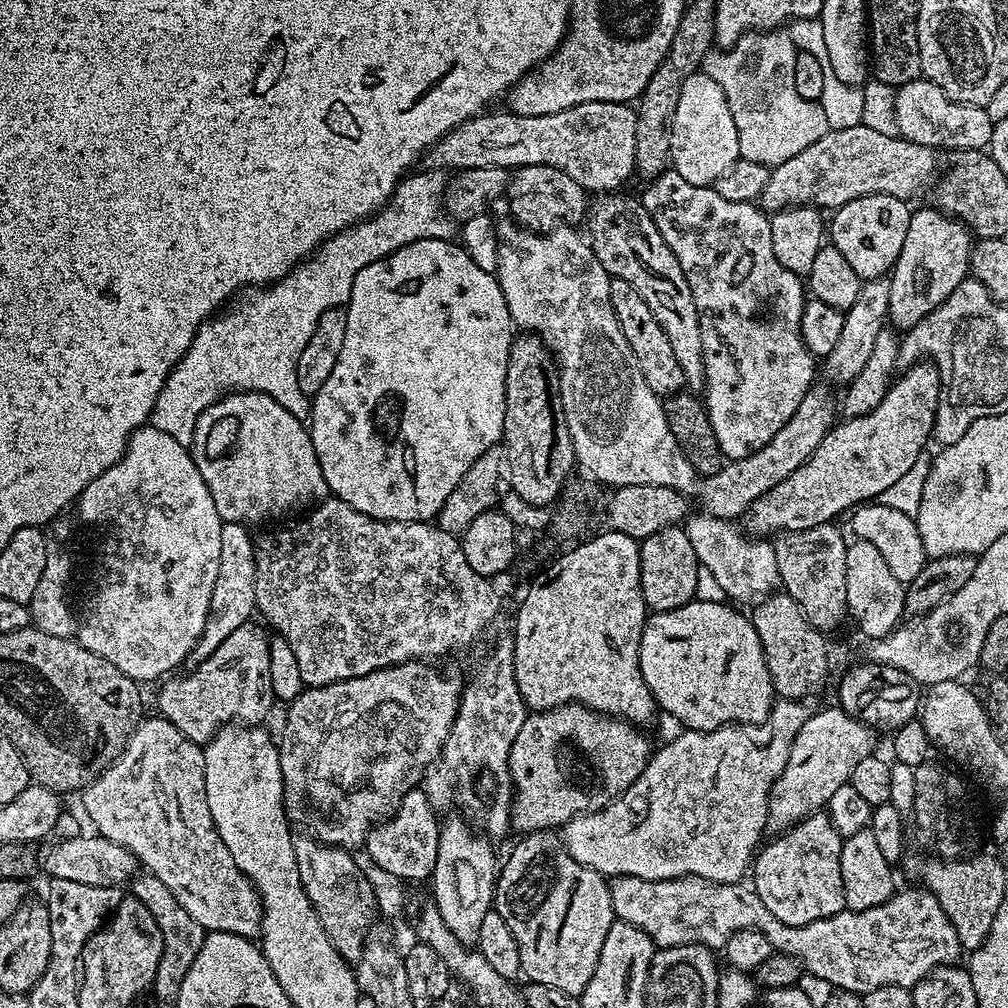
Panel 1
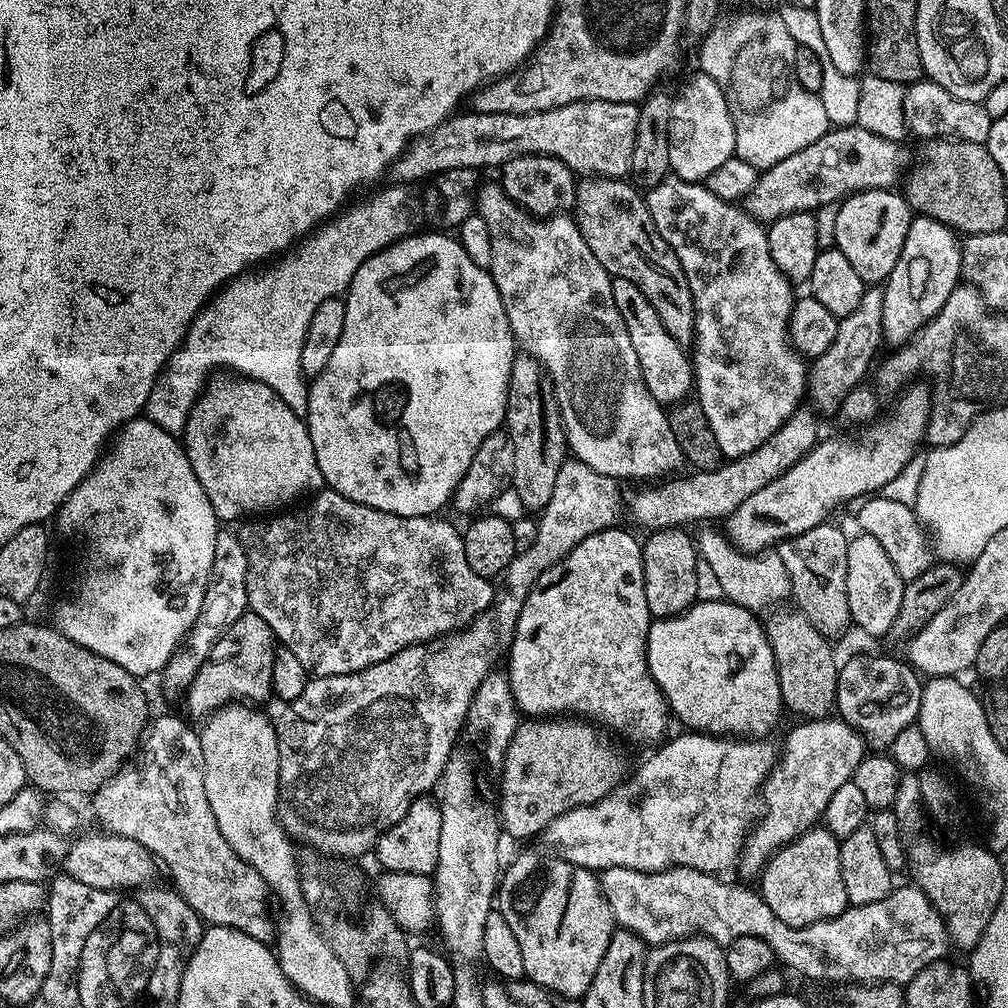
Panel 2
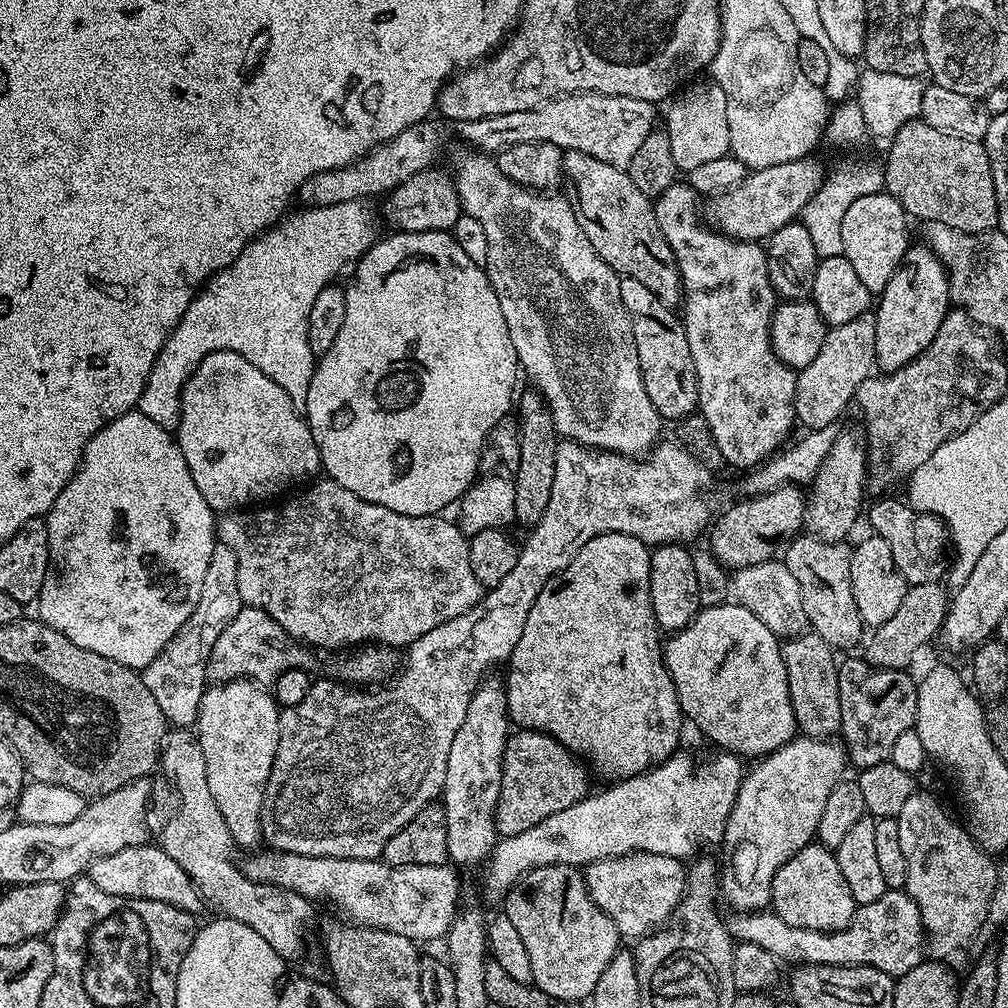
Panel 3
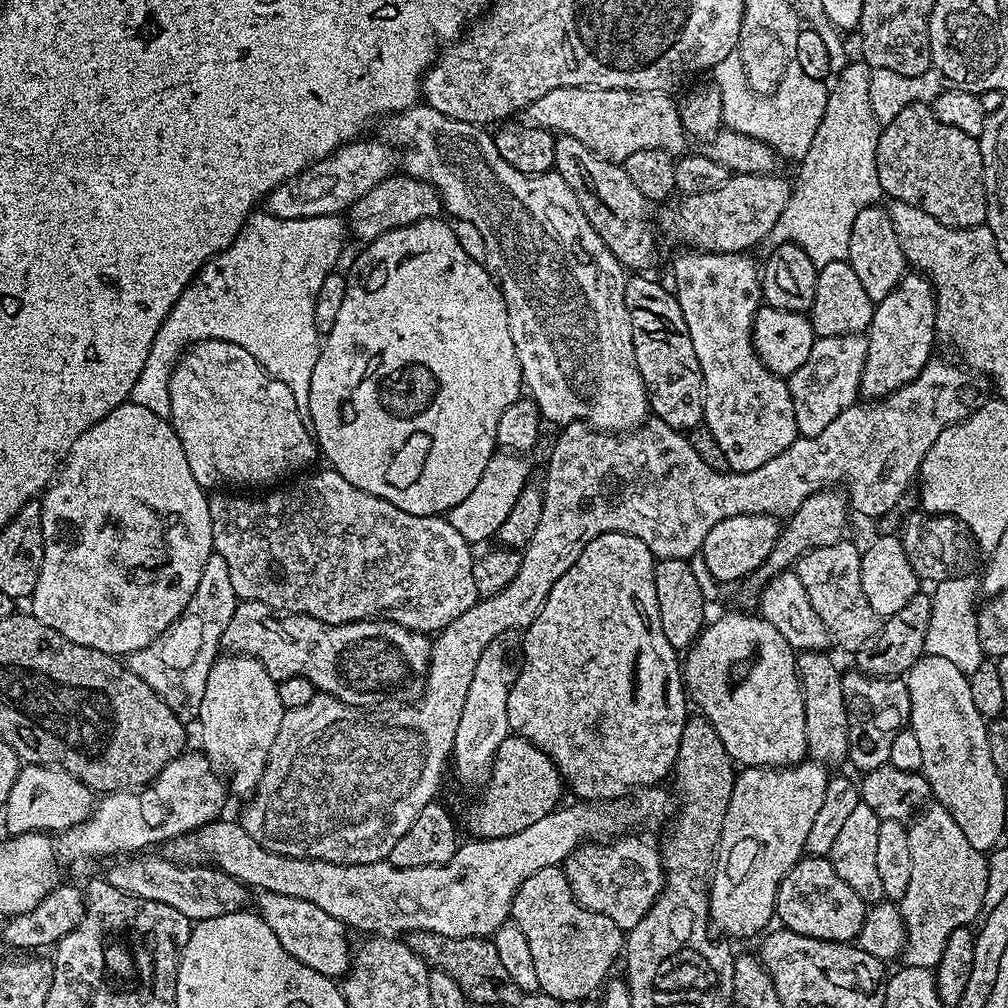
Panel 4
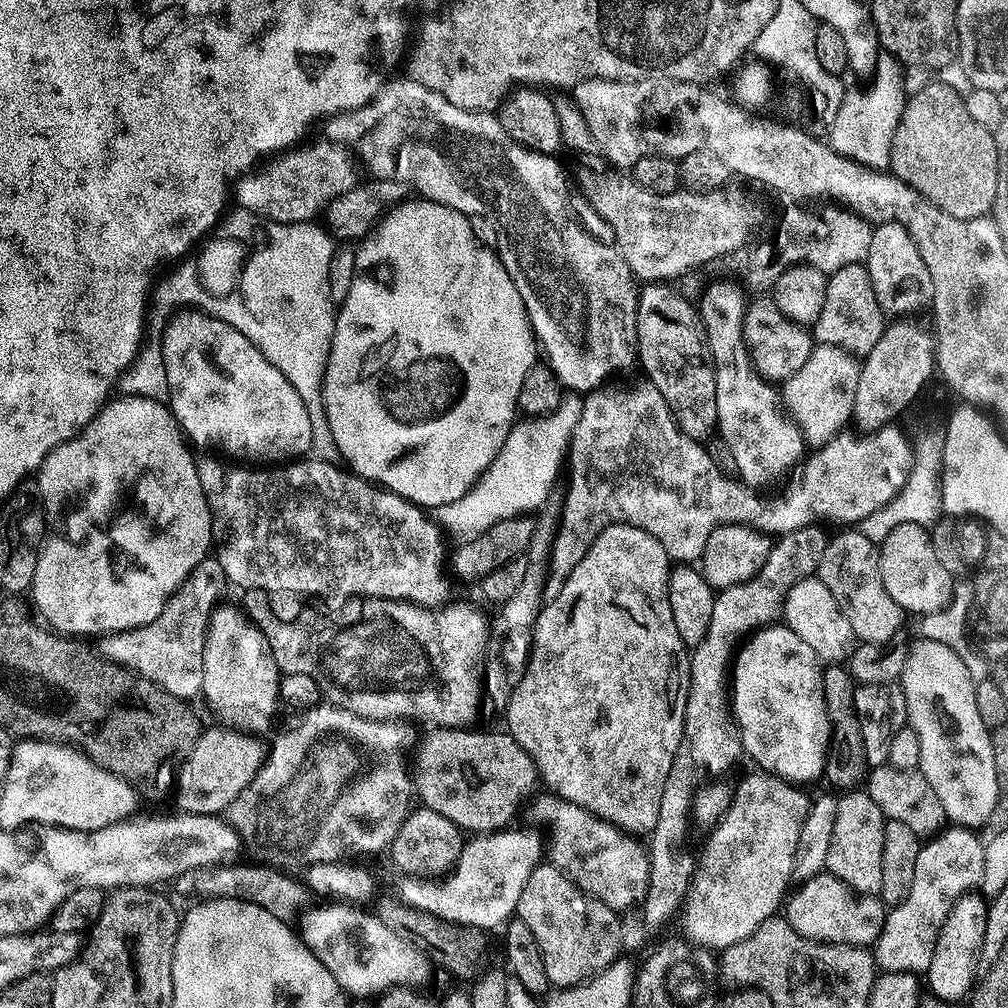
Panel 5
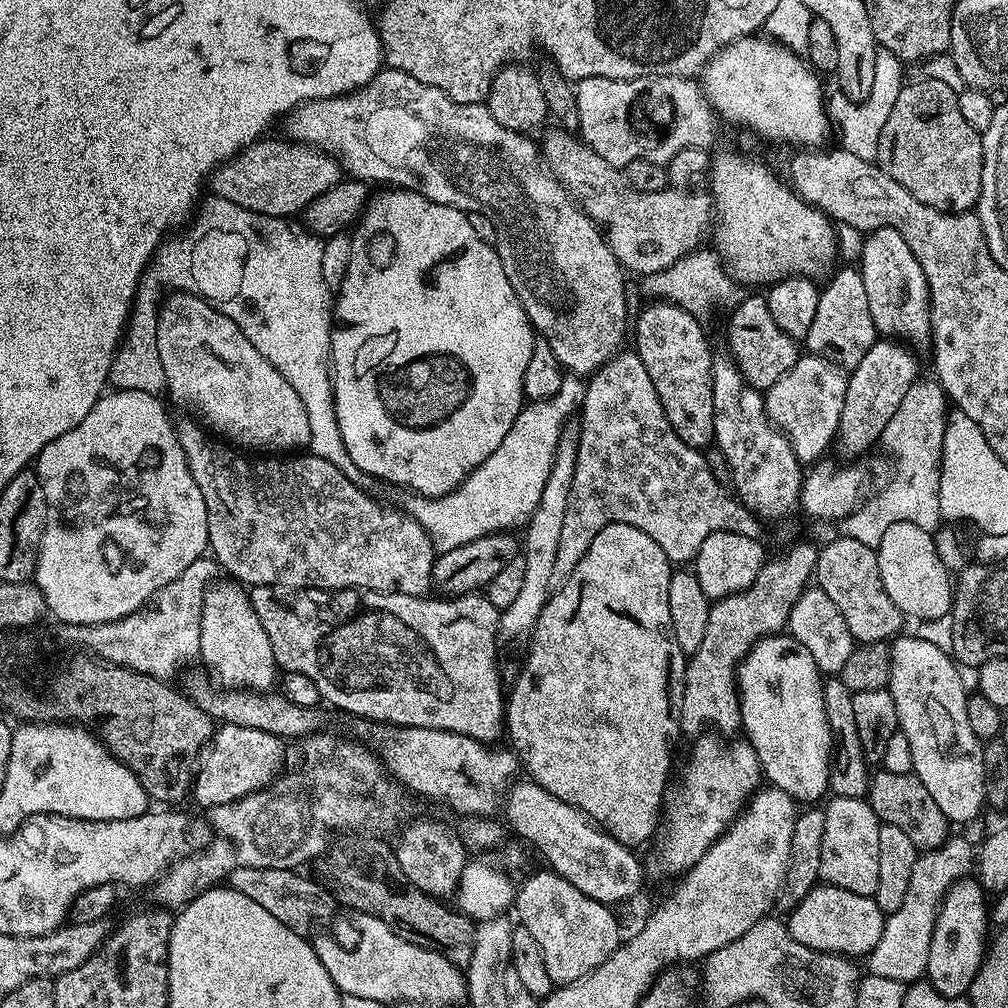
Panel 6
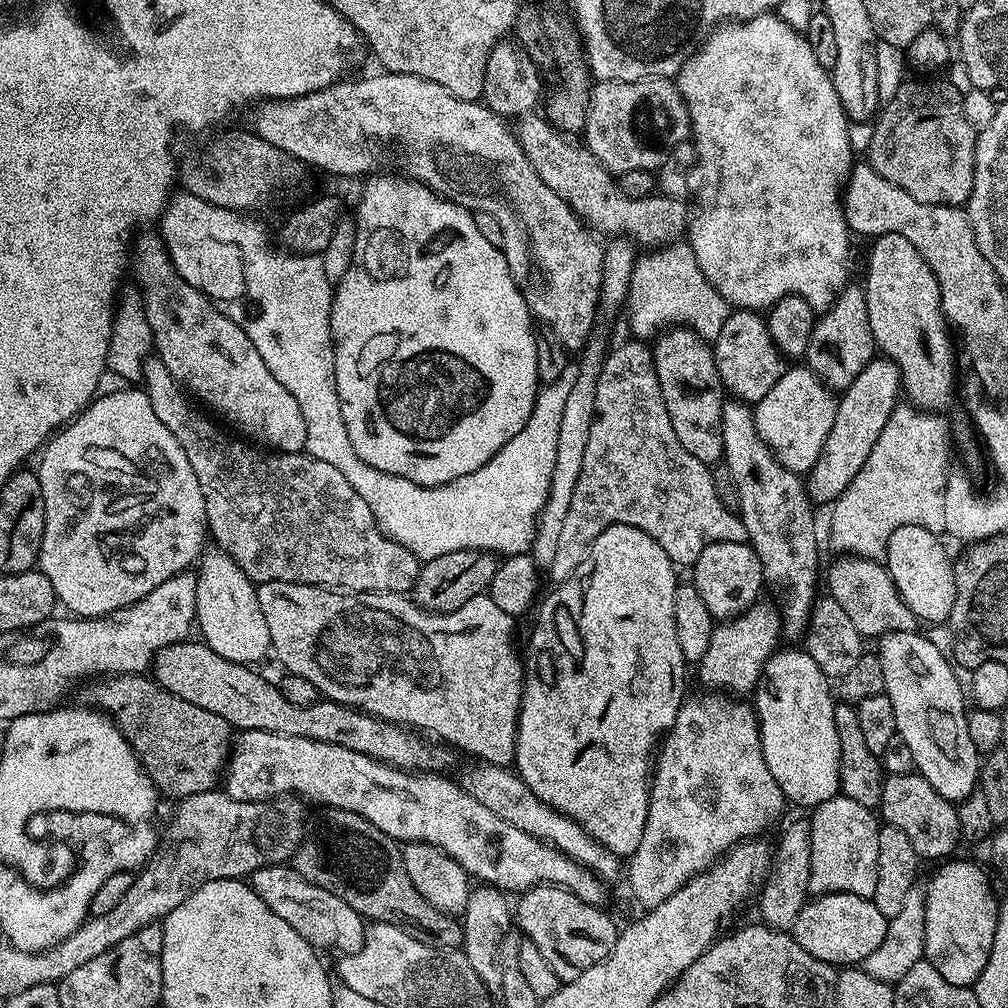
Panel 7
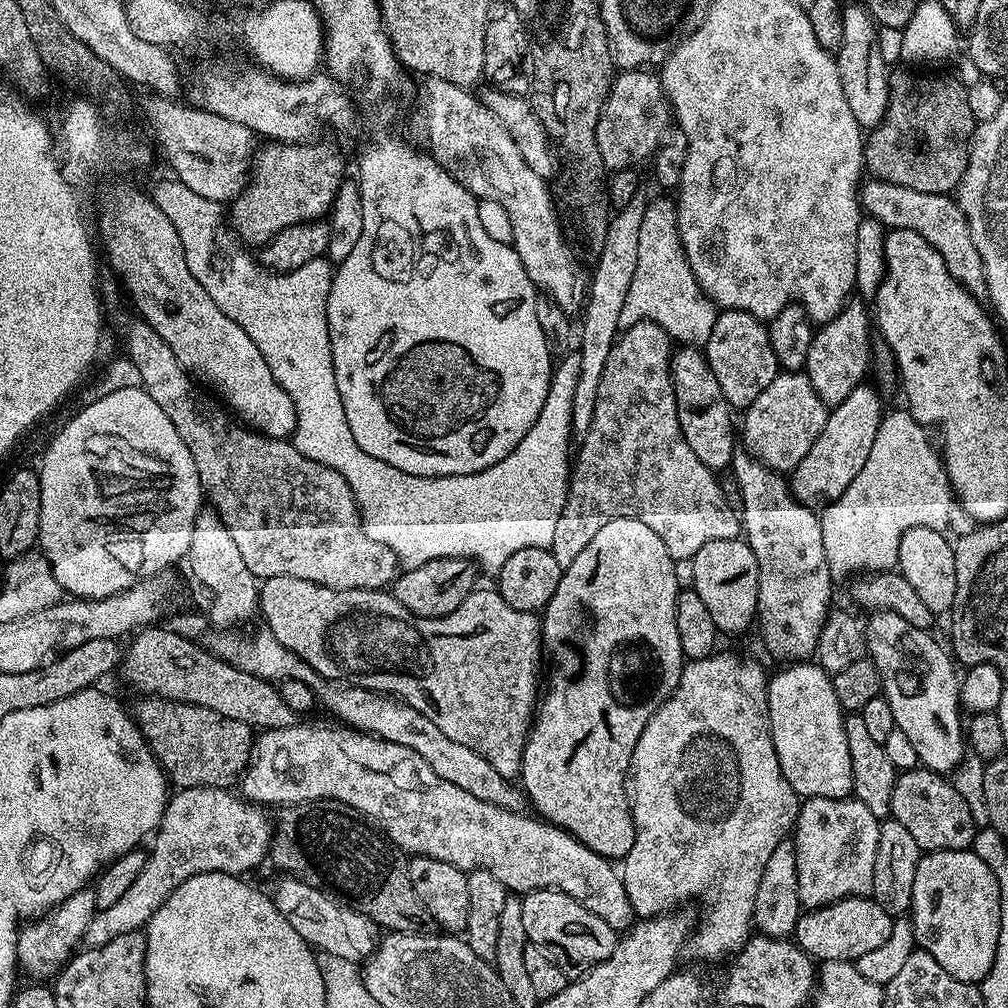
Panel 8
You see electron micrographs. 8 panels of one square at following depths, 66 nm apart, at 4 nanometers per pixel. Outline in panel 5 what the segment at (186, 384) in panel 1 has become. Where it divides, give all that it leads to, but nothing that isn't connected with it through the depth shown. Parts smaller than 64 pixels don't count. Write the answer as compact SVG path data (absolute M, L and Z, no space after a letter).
M233 207L219 227L215 229L211 239L183 265L185 268L165 286L156 300L156 305L153 308L151 305L150 315L146 320L146 339L140 346L140 353L136 355L135 363L120 377L119 391L125 396L141 396L150 400L163 401L167 397L168 383L164 369L162 340L165 329L170 323L168 311L175 304L193 304L191 307L199 310L203 315L224 321L234 326L234 330L238 330L246 338L250 338L250 342L254 342L254 346L266 358L266 362L270 362L275 368L282 370L282 374L286 374L286 382L290 382L290 386L298 390L298 398L302 398L306 406L306 414L310 414L312 452L319 459L335 461L338 456L336 443L332 441L332 435L328 429L324 403L320 394L324 381L324 366L328 361L336 325L334 305L328 297L328 271L330 270L330 258L334 251L334 243L332 244L334 236L327 227L319 228L317 224L309 221L283 224L268 220L267 217L259 216L248 209Z

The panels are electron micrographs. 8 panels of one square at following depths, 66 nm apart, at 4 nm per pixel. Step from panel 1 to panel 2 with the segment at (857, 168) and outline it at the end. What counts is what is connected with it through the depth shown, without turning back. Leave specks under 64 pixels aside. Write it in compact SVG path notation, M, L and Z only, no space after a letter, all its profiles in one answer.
M859 126L833 127L825 136L818 138L818 142L810 142L806 150L798 150L798 154L790 154L790 158L782 158L782 162L763 169L756 177L754 190L750 190L750 194L744 197L742 207L752 219L771 222L786 214L815 213L817 210L827 209L854 192L864 191L865 188L891 189L895 185L892 183L901 179L902 169L905 167L904 156L899 147L901 145L897 141L879 137L878 134L872 134L870 130Z

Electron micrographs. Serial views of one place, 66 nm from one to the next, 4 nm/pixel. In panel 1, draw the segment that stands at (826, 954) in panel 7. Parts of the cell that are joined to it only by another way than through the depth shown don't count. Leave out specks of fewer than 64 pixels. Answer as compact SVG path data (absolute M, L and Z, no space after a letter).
M823 811L813 812L811 816L799 820L772 839L776 840L770 841L768 845L765 843L755 853L754 863L750 868L750 880L752 876L751 883L756 889L758 898L762 898L766 910L770 910L770 914L774 914L778 922L786 922L790 926L806 926L810 922L818 922L822 918L830 918L845 911L840 861L844 842L838 830L834 830L828 815Z

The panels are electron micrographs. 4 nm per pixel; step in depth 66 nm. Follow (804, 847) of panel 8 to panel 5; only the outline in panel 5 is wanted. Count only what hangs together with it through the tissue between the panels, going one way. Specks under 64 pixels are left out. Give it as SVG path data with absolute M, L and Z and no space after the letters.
M848 790L839 797L840 805L838 806L838 818L834 818L834 834L830 834L830 850L826 850L825 869L831 872L833 876L839 878L846 886L850 886L858 893L865 896L874 896L882 890L882 842L884 841L884 815L882 810L878 810L878 802L874 802L874 798L870 798L870 794L866 790Z

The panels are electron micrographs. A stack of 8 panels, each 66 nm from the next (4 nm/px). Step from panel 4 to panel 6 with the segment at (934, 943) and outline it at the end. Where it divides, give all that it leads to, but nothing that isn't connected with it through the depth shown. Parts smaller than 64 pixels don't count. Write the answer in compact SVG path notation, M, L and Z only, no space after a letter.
M949 838L942 846L921 851L910 874L910 890L906 890L906 902L898 910L887 913L882 938L878 946L866 957L867 971L878 978L890 978L901 982L915 982L927 973L930 958L930 938L936 925L940 904L949 895L951 884L956 884L974 868L974 846L968 840Z

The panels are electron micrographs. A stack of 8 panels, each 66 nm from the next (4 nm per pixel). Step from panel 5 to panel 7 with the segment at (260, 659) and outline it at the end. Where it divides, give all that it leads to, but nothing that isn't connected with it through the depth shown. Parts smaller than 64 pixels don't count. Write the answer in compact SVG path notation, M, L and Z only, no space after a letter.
M213 550L213 552L205 551L203 555L199 557L198 571L196 572L196 624L198 625L199 635L202 637L203 643L210 646L210 650L214 650L214 654L218 654L222 658L226 658L230 662L235 664L247 664L249 666L256 666L256 663L263 658L264 655L269 655L272 643L270 642L270 630L266 626L266 614L262 614L262 606L258 606L258 594L256 593L257 585L253 580L245 574L242 569L236 565L236 561L232 559L230 554L219 550Z

